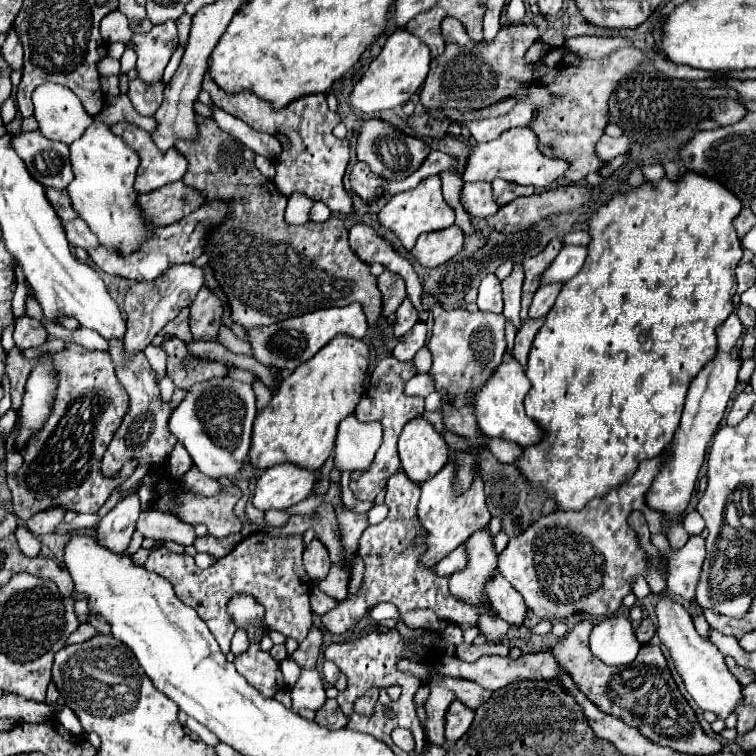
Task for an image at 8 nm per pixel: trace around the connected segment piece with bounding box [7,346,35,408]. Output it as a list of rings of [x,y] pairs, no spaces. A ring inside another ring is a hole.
[[[17,346],[7,356],[7,374],[9,374],[9,380],[11,380],[13,408],[19,408],[19,404],[21,404],[21,392],[25,388],[25,380],[31,372],[33,364],[35,364],[35,360],[21,358],[21,350]]]

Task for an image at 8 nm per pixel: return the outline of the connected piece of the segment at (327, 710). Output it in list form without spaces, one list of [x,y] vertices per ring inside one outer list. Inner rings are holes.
[[[327,700],[327,702],[323,704],[323,708],[317,710],[315,722],[317,722],[319,726],[329,728],[329,730],[337,730],[337,728],[343,728],[343,726],[347,724],[347,718],[343,718],[343,712],[339,710],[337,700]]]

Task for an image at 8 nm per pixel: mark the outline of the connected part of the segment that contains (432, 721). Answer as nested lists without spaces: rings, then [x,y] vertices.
[[[431,688],[429,700],[427,700],[427,730],[431,744],[441,746],[445,742],[443,736],[443,716],[449,708],[449,704],[455,700],[455,694],[447,688]]]

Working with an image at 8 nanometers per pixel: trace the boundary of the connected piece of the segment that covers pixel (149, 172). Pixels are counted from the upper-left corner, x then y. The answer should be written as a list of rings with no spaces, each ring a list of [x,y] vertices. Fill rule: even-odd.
[[[117,122],[111,126],[115,134],[123,136],[135,152],[139,152],[141,164],[135,178],[135,190],[137,192],[151,192],[153,188],[161,188],[165,184],[177,182],[187,172],[187,158],[179,154],[175,148],[169,148],[167,152],[161,152],[151,134],[143,128],[129,124],[129,122]]]

